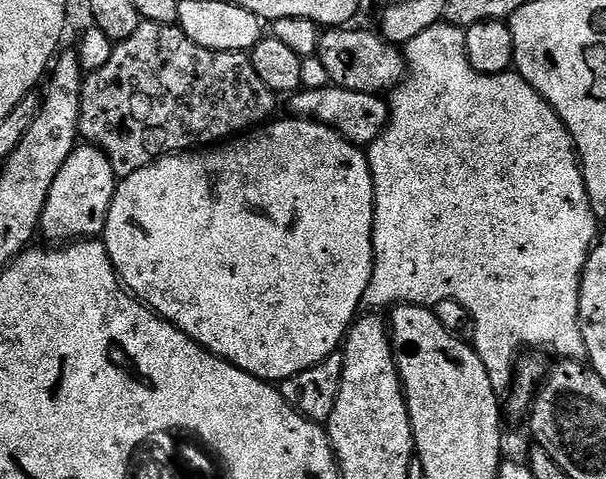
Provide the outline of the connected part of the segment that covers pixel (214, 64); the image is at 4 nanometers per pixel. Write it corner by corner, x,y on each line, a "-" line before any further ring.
143,21
131,37
114,46
111,61
107,61
103,69
90,71
84,76
79,135
86,144
101,148
111,161
114,173
124,177
149,167
166,155
205,149
256,129
274,118
277,103
278,96
259,81
253,60
244,50
203,49
203,45
195,45
187,33
172,23

